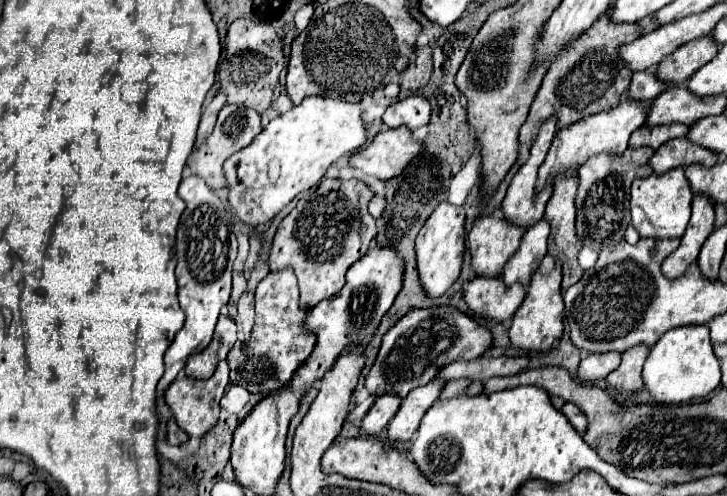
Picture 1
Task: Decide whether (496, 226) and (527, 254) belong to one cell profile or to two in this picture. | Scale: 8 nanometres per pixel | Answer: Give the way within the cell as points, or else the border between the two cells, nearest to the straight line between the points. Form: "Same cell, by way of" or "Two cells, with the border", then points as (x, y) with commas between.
Two cells, with the border (501, 277), (505, 264), (507, 264), (507, 262), (515, 255), (515, 252), (517, 252), (517, 250), (519, 249), (523, 234), (526, 231)

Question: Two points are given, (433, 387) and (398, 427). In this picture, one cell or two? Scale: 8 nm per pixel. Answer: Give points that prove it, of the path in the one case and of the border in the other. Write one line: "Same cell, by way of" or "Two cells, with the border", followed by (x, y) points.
Same cell, by way of (402, 417)

